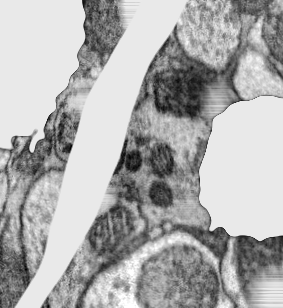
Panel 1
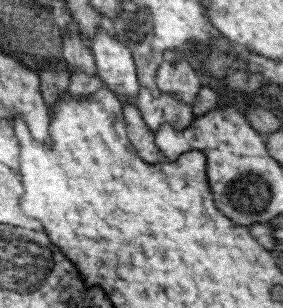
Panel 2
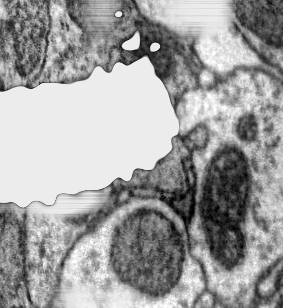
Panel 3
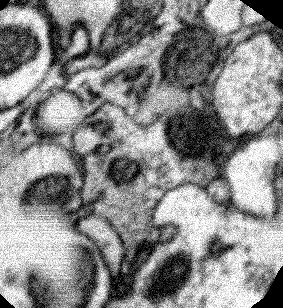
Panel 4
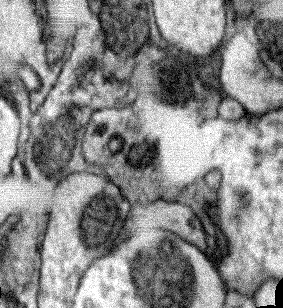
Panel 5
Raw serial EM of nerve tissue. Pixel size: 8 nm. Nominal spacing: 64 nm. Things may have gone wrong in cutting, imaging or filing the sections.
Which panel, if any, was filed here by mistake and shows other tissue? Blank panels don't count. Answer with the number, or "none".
2

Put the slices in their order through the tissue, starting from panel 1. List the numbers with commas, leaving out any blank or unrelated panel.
1, 3, 4, 5

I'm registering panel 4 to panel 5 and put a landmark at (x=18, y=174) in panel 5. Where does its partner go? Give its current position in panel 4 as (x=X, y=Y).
(x=13, y=110)

